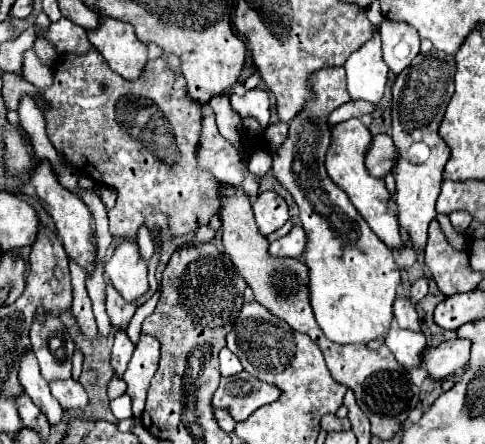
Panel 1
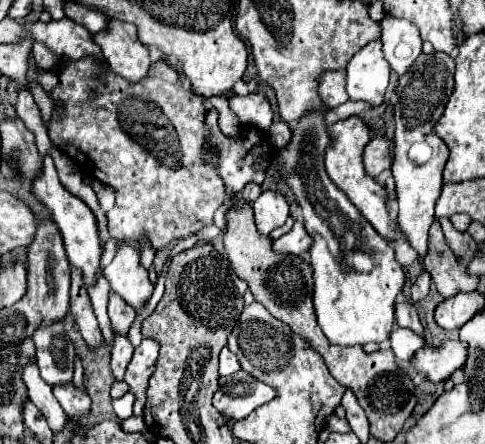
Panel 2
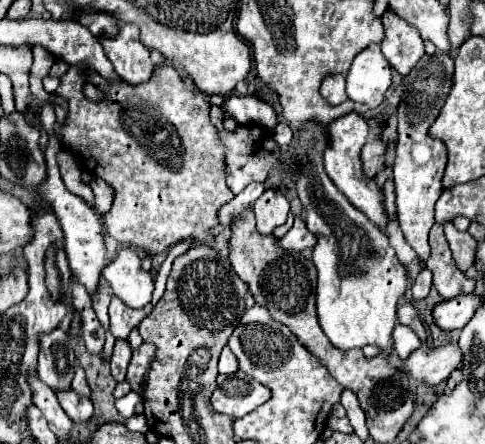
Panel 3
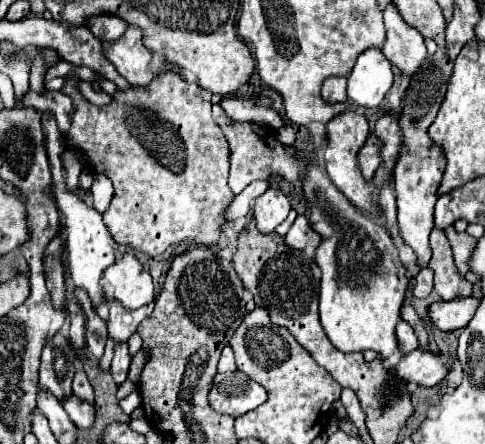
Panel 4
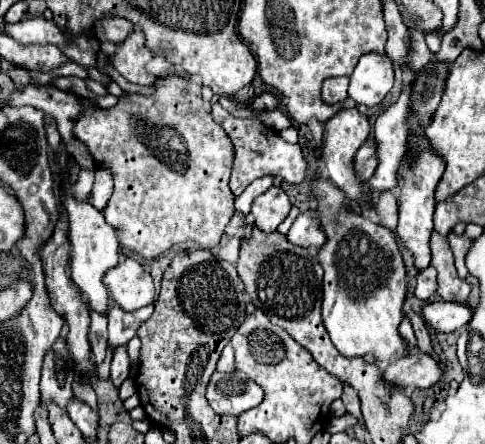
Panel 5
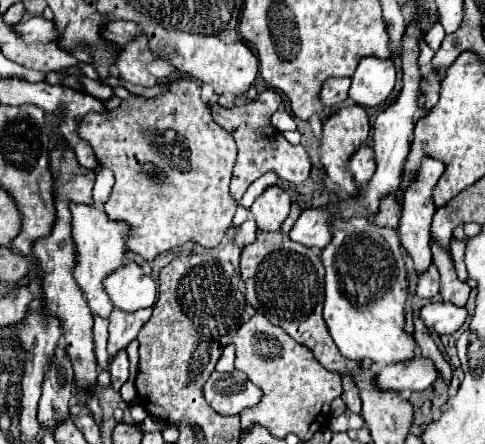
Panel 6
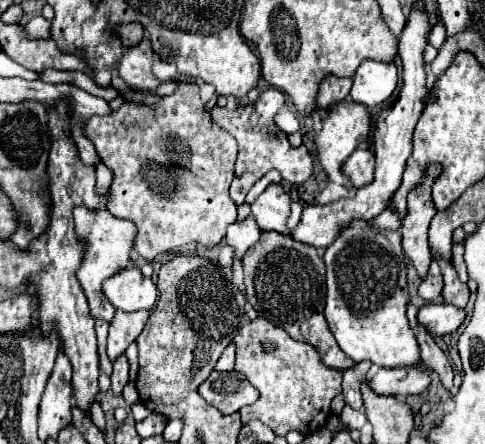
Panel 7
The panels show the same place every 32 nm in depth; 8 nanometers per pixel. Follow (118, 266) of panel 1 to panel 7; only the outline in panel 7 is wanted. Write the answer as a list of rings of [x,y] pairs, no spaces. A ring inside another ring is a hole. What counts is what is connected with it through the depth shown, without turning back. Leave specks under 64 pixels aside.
[[[128,266],[104,280],[104,294],[110,304],[124,312],[152,310],[156,304],[156,284],[142,276],[138,266]]]

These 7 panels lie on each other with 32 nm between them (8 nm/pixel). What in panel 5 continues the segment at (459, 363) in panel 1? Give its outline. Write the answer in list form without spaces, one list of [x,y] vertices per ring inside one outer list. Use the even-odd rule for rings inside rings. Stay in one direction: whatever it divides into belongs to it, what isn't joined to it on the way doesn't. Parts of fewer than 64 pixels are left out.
[[[418,348],[400,358],[396,364],[384,368],[384,378],[404,388],[430,388],[442,378],[442,374],[442,362],[438,362],[430,354],[420,352]]]

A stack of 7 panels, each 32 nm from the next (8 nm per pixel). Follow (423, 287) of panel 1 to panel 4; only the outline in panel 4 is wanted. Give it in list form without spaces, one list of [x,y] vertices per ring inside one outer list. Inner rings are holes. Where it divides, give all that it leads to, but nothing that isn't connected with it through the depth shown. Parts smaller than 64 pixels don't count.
[[[422,268],[420,274],[416,276],[414,284],[414,298],[426,298],[434,288],[434,272],[430,268]]]

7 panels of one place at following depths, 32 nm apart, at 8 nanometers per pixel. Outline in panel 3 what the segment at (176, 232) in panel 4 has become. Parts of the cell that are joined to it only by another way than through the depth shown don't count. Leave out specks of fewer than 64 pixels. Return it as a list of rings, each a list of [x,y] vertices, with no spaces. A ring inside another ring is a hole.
[[[80,62],[80,64],[72,64],[68,68],[68,72],[64,76],[60,76],[60,86],[58,86],[58,90],[54,94],[62,96],[68,102],[68,116],[66,116],[64,124],[58,124],[58,122],[54,124],[54,136],[62,144],[64,150],[72,152],[80,160],[80,166],[82,166],[84,172],[106,180],[114,188],[114,206],[110,208],[108,214],[104,214],[104,226],[106,226],[108,236],[114,238],[120,244],[126,244],[126,246],[130,244],[130,246],[142,248],[142,250],[152,252],[152,254],[160,254],[160,252],[168,250],[172,244],[180,242],[180,240],[186,240],[186,238],[194,238],[196,242],[214,242],[214,236],[210,236],[208,230],[218,224],[218,220],[216,220],[218,208],[222,204],[230,202],[234,198],[234,194],[228,192],[228,186],[226,186],[226,180],[224,180],[224,144],[220,144],[220,140],[216,140],[216,128],[212,128],[212,124],[208,120],[208,108],[210,106],[204,100],[204,94],[196,92],[196,88],[192,88],[192,82],[182,80],[178,70],[170,68],[168,64],[160,64],[160,66],[154,68],[154,72],[152,72],[148,82],[142,82],[142,84],[136,84],[136,86],[126,84],[124,80],[120,84],[118,82],[110,82],[110,88],[104,92],[106,98],[102,102],[92,102],[92,100],[88,100],[84,96],[84,84],[88,82],[88,78],[86,78],[88,70],[90,70],[90,64],[88,62]]]

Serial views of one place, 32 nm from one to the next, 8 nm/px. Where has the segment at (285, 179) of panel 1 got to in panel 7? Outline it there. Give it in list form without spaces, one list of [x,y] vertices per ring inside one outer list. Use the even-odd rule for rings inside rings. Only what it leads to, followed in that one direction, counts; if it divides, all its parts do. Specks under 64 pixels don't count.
[[[328,76],[328,80],[324,80],[320,84],[320,92],[317,94],[317,110],[325,111],[326,109],[340,104],[342,100],[346,100],[348,92],[352,86],[352,78],[336,78],[336,76]],[[352,220],[324,252],[326,308],[324,316],[340,350],[354,362],[370,360],[394,368],[420,364],[418,342],[408,326],[406,256],[398,230],[378,230],[370,222]]]

